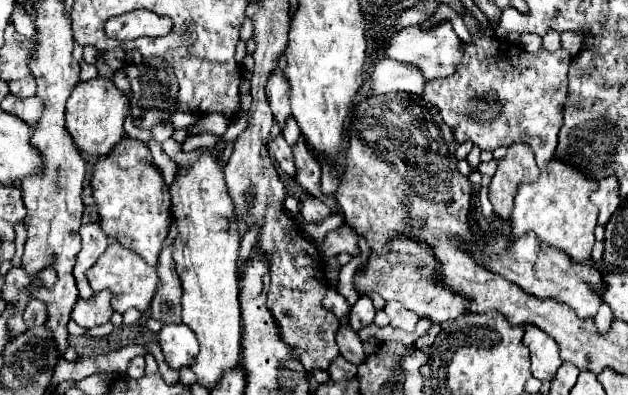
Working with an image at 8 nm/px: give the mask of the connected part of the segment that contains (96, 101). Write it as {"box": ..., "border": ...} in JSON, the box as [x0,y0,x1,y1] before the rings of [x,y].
{"box":[66,78,130,158],"border":[[[94,78],[88,82],[80,82],[66,104],[66,130],[72,136],[74,144],[80,152],[88,156],[102,158],[106,156],[122,138],[124,138],[124,118],[130,110],[128,96],[122,94],[112,80],[108,78]]]}

